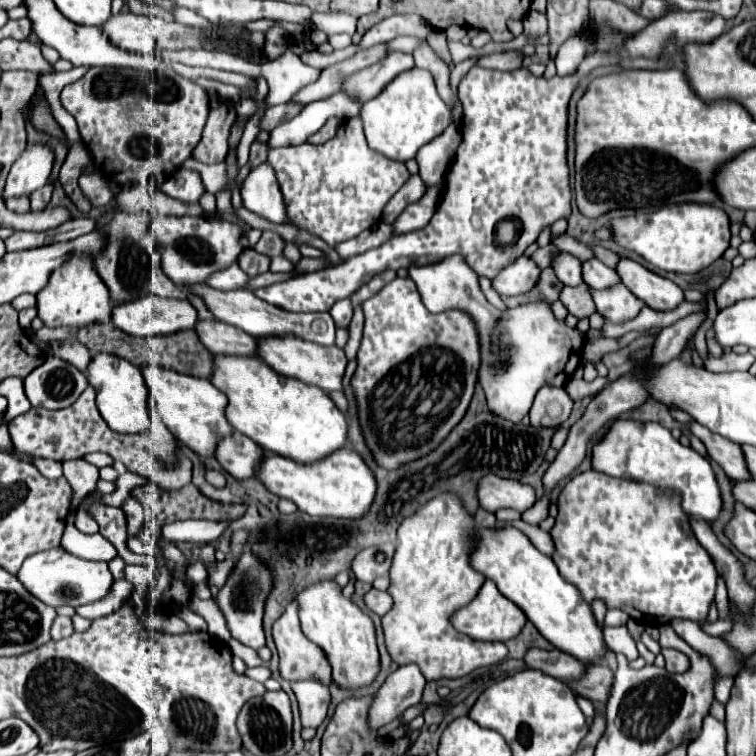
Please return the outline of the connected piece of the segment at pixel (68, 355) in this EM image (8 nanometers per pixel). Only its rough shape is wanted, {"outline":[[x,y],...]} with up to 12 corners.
{"outline":[[77,340],[61,346],[53,356],[69,360],[87,372],[91,352]]}

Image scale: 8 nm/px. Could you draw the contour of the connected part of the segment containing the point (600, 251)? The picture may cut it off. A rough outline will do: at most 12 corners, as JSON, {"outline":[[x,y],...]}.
{"outline":[[593,246],[593,252],[605,266],[617,268],[619,254]]}

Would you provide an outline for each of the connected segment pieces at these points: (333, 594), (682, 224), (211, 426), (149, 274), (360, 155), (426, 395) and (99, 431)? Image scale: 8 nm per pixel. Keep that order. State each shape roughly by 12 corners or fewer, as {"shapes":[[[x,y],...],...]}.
{"shapes":[[[335,580],[295,600],[341,688],[379,672],[375,624]],[[667,204],[609,220],[617,246],[695,274],[729,248],[729,218]],[[143,368],[149,408],[173,436],[215,458],[233,434],[211,382]],[[151,214],[101,228],[109,252],[95,270],[115,304],[141,294],[183,298],[161,270]],[[359,116],[325,144],[273,148],[289,220],[331,248],[409,180]],[[401,276],[365,300],[351,384],[377,464],[435,450],[479,378],[463,310]],[[89,386],[69,408],[9,422],[19,452],[63,462],[105,452],[159,488],[191,482],[149,456],[148,434],[109,430]]]}

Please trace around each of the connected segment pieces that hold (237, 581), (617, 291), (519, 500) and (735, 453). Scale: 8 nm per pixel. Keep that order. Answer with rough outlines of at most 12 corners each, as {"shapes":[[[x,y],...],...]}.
{"shapes":[[[243,554],[217,602],[239,642],[259,650],[269,570]],[[623,284],[589,290],[597,312],[613,324],[645,306]],[[483,478],[477,492],[487,512],[525,512],[537,500],[529,484]],[[705,426],[691,432],[733,482],[753,480],[743,448]]]}

